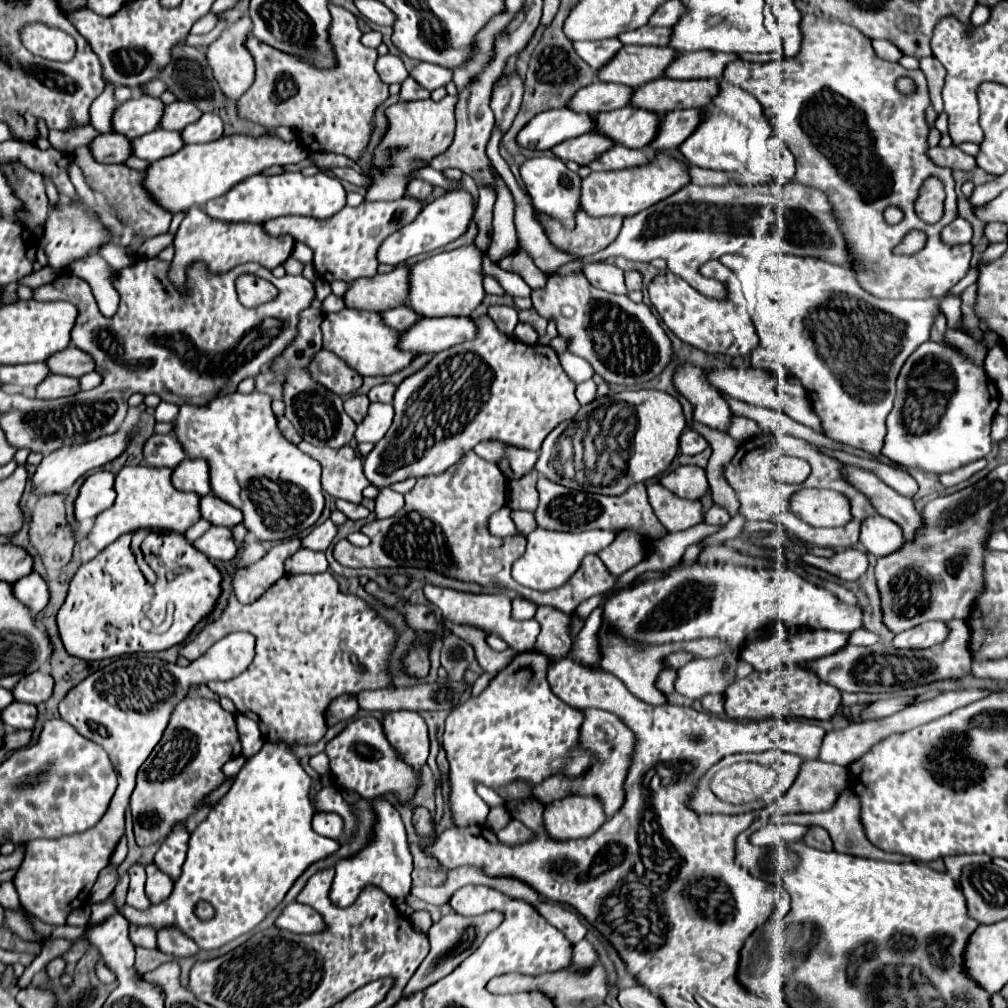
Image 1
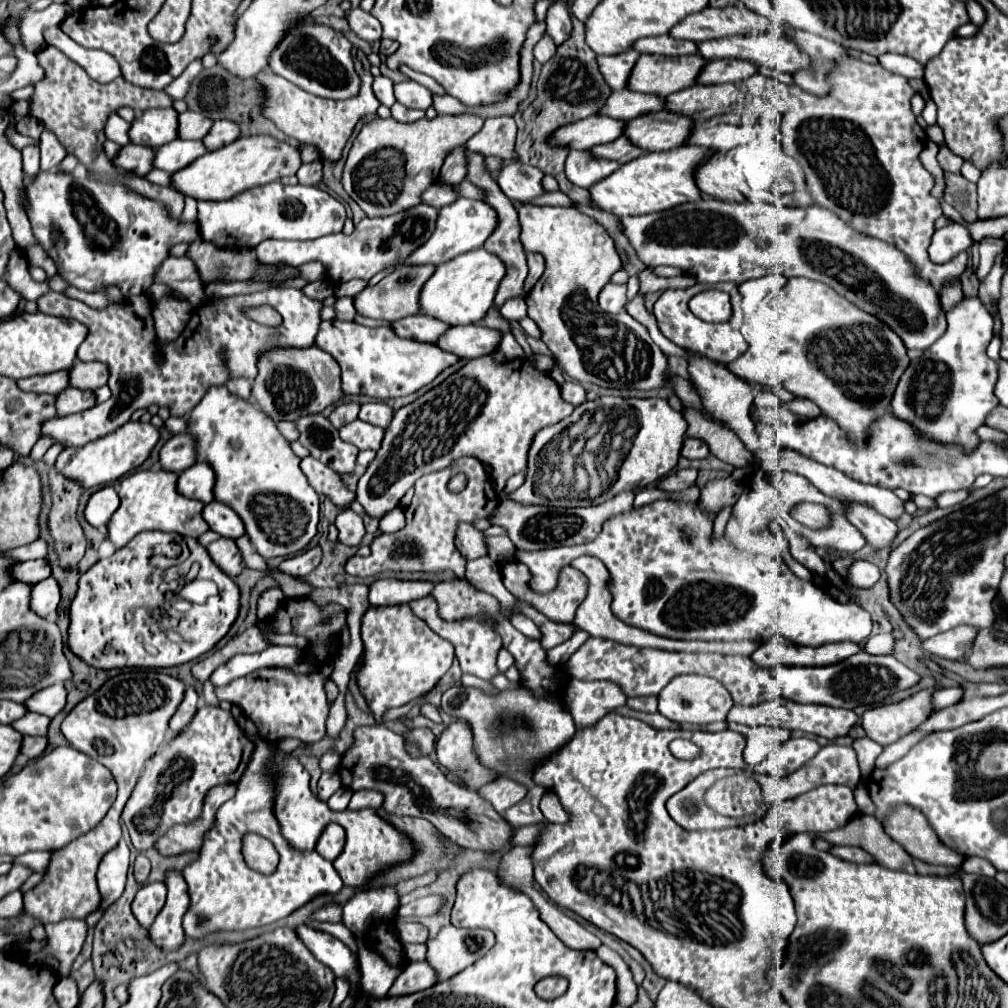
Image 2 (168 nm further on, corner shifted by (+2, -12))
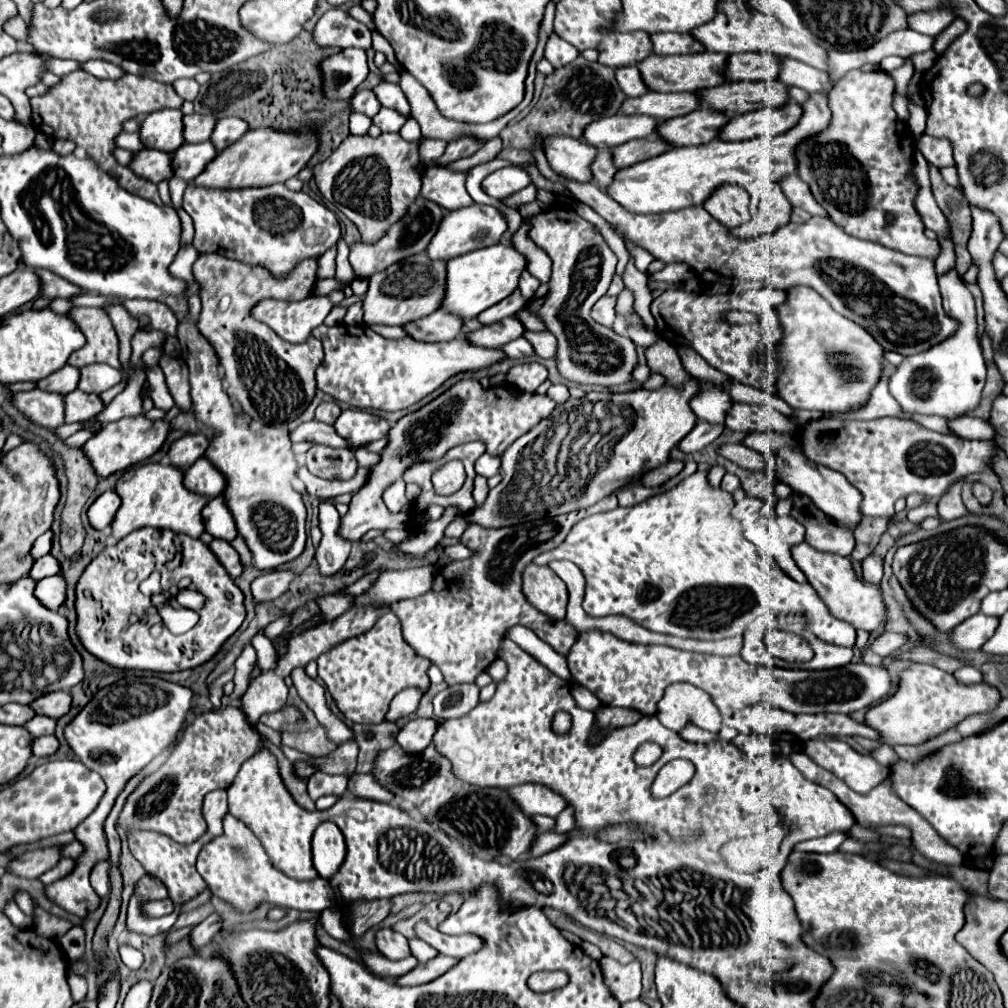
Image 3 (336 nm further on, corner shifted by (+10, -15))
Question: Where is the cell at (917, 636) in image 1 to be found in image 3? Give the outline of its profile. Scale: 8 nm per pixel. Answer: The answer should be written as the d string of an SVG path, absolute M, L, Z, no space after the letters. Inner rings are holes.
M976 613L976 615L968 617L964 623L960 623L960 625L952 631L954 645L956 645L958 649L962 649L962 651L980 649L980 647L994 635L998 623L1000 623L1000 617Z

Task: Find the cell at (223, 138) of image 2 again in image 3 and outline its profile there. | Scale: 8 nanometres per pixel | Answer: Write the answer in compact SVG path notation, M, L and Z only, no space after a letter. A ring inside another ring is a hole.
M236 117L220 119L212 133L212 143L216 145L218 151L224 151L228 145L236 143L248 129L250 127L248 127L248 123L244 123L244 119L236 119Z

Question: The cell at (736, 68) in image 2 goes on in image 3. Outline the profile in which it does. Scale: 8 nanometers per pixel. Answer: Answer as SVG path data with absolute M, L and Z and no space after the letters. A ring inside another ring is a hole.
M772 53L730 55L728 81L780 81L780 57Z

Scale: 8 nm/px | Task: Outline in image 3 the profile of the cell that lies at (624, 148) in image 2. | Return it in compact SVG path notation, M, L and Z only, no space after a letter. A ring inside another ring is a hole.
M648 137L648 139L636 139L636 141L628 141L620 147L614 147L612 149L612 155L614 155L614 163L616 167L630 167L630 165L636 165L644 159L652 159L656 155L662 155L666 153L668 149L672 149L672 145L660 137Z

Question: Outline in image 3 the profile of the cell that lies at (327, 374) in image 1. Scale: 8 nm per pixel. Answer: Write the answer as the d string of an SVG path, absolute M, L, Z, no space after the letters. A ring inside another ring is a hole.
M218 253L200 255L192 267L194 281L200 285L200 299L202 299L202 313L198 317L198 329L210 341L210 345L214 347L214 351L220 359L220 365L224 367L224 381L228 383L228 389L226 389L228 395L234 397L240 403L240 407L260 425L280 427L280 425L288 425L290 421L294 421L296 417L302 415L302 411L306 409L306 405L310 405L310 401L314 397L314 391L316 391L314 373L316 373L316 367L320 365L320 359L324 357L324 351L322 351L322 343L318 339L314 339L312 335L304 343L284 341L266 323L256 321L252 317L252 307L256 303L260 303L262 299L302 301L302 299L310 297L314 283L316 283L316 269L318 269L318 261L306 259L304 263L300 263L296 267L296 271L292 271L290 277L272 279L272 275L268 275L268 271L264 271L262 267L248 267L246 263L232 261ZM226 295L230 297L230 307L226 311L218 311L220 299Z

